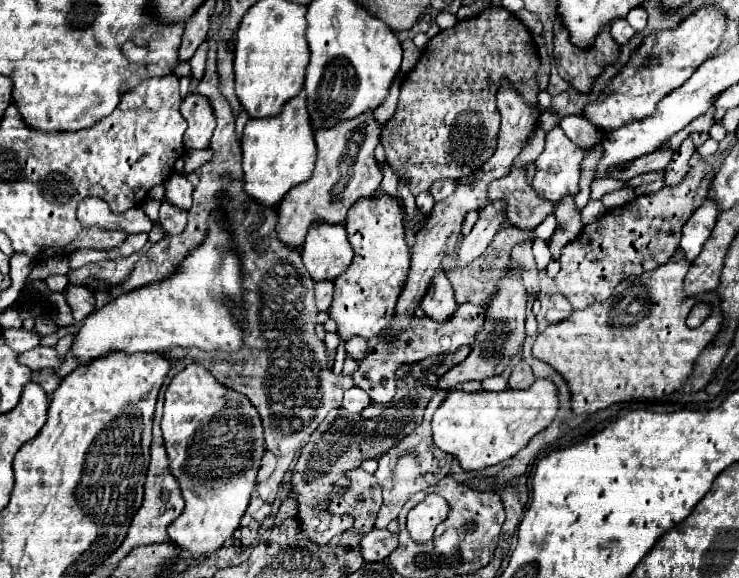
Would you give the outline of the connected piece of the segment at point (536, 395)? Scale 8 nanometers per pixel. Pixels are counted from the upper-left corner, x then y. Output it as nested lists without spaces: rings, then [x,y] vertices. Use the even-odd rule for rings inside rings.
[[[536,380],[528,390],[482,390],[478,394],[452,390],[434,412],[432,438],[442,452],[452,454],[460,462],[462,470],[484,470],[516,456],[532,436],[550,426],[556,412],[558,392],[550,380]]]

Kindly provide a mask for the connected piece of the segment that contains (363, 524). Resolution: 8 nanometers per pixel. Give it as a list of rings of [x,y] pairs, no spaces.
[[[354,468],[346,472],[340,480],[334,482],[334,490],[330,492],[330,512],[333,515],[350,514],[354,516],[354,526],[352,530],[372,530],[376,514],[382,506],[382,488],[378,486],[376,478],[362,468]]]

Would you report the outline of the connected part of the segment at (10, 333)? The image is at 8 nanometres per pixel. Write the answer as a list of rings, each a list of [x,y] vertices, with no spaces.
[[[10,328],[10,330],[4,330],[4,338],[6,338],[6,344],[20,354],[40,344],[40,334],[36,330],[28,332],[24,328]]]

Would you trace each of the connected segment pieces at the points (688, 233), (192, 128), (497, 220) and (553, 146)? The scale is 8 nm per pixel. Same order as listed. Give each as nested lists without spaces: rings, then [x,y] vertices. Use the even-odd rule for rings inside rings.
[[[706,200],[692,216],[690,220],[684,224],[682,228],[682,240],[680,240],[680,250],[684,254],[686,260],[694,260],[704,242],[710,238],[710,232],[714,228],[714,222],[716,222],[716,216],[718,216],[718,206],[714,200]]]
[[[188,94],[184,98],[180,110],[188,122],[188,130],[184,134],[184,148],[186,150],[210,148],[210,138],[212,138],[216,120],[214,120],[214,112],[212,112],[208,100],[200,94]]]
[[[492,202],[492,204],[488,204],[488,208],[484,206],[480,210],[480,218],[474,224],[472,232],[468,236],[464,236],[462,244],[458,246],[456,254],[458,254],[460,268],[472,264],[478,256],[484,254],[484,250],[492,242],[492,238],[498,232],[504,218],[506,218],[504,216],[504,202]]]
[[[556,126],[554,130],[550,130],[546,134],[546,146],[544,152],[536,158],[534,166],[536,166],[536,174],[530,182],[532,190],[538,192],[540,198],[558,204],[564,196],[576,196],[580,192],[580,174],[582,174],[582,158],[588,154],[588,148],[580,148],[578,144],[574,144],[560,126]]]

